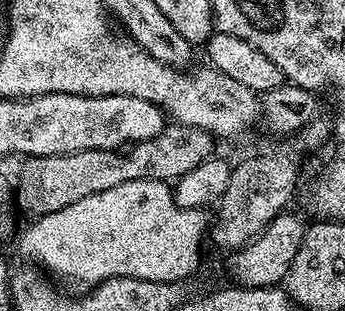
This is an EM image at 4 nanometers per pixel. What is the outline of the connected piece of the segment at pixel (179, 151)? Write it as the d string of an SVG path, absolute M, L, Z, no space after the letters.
M169 123L159 135L130 144L124 152L92 149L64 153L61 157L30 157L21 169L19 205L38 218L59 211L64 205L79 203L79 199L87 199L87 195L99 195L99 191L119 187L119 183L131 183L135 179L173 183L177 178L187 175L187 171L195 171L199 163L214 156L213 143L214 135L199 127Z

